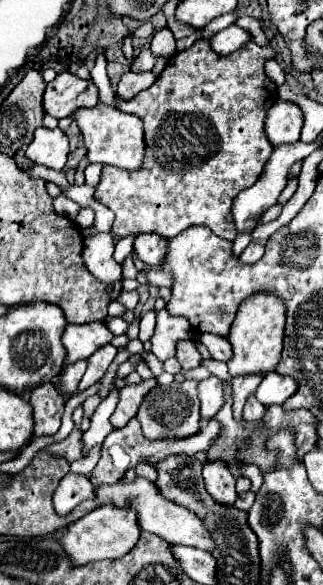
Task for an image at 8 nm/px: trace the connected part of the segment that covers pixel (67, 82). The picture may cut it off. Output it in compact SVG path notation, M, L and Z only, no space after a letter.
M66 71L46 85L44 111L56 119L68 117L82 107L94 107L96 103L98 87L92 83L92 79L84 81Z

